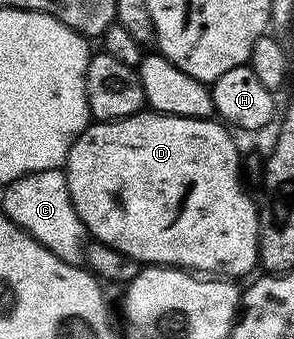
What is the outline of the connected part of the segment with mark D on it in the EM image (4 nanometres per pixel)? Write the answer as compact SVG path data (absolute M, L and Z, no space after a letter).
M146 109L139 115L126 119L110 119L108 121L93 121L85 132L72 140L69 145L69 155L63 166L65 180L71 193L71 201L83 221L86 232L96 242L105 243L115 248L119 253L136 259L142 265L164 265L188 269L194 273L212 273L217 277L237 277L245 275L254 266L258 266L257 250L259 249L259 214L258 204L253 204L251 196L245 192L241 184L241 155L237 152L237 143L232 139L230 128L216 118L196 119L195 117L179 117L178 115L163 115L152 109Z

